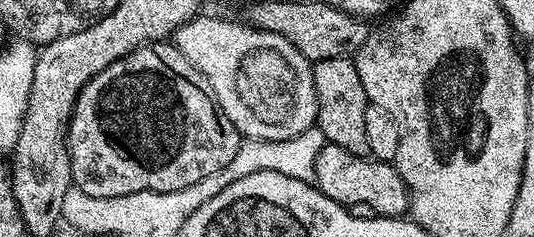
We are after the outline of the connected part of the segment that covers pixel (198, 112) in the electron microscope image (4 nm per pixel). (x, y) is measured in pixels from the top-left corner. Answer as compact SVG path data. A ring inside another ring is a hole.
M170 41L145 43L96 73L78 94L66 129L72 183L88 193L88 197L124 197L141 191L188 189L188 185L196 185L196 181L224 169L236 157L236 149L242 142L243 136L219 109L212 85L208 85Z

